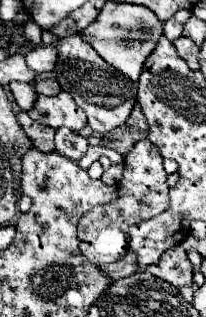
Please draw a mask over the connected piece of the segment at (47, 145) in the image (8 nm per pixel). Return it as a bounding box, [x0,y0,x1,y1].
[16,112,54,152]

